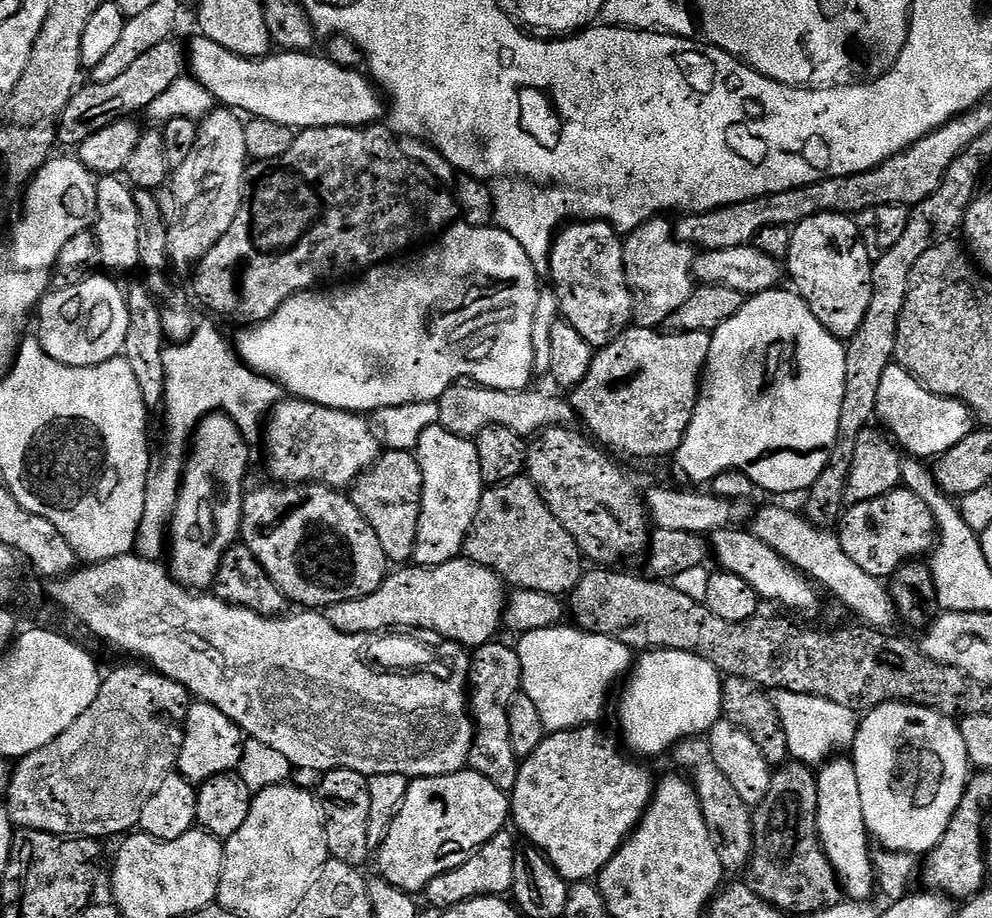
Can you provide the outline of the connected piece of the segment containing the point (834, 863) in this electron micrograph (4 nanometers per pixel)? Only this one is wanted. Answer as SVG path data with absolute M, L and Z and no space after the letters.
M832 758L816 772L818 786L818 834L830 866L836 871L843 895L852 902L868 902L877 891L873 841L862 815L856 766L848 758Z

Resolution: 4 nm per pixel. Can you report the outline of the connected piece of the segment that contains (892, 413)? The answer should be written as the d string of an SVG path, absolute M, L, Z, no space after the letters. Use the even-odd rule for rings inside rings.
M897 363L886 368L878 386L876 417L897 445L915 459L934 460L975 431L976 420L960 400L936 396Z

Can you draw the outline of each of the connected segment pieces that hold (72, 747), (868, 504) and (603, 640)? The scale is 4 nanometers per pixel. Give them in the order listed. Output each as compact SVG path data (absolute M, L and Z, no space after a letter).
M140 666L144 668L116 668L112 673L103 677L100 685L100 693L98 698L94 698L94 706L90 706L90 710L86 710L86 714L82 714L82 718L78 718L78 722L74 722L74 726L70 726L70 730L62 730L62 734L58 738L54 738L54 742L50 742L46 746L42 746L42 750L34 750L34 754L26 754L21 756L19 760L15 761L12 770L12 781L8 787L8 795L6 803L8 806L8 817L12 820L16 828L29 828L30 830L42 830L49 832L55 836L87 836L89 838L105 838L104 836L116 836L115 838L123 837L125 834L131 833L133 829L139 825L142 818L142 809L146 807L146 802L150 802L150 798L154 798L154 794L158 790L158 786L162 786L162 782L167 776L173 775L174 769L179 762L180 751L183 748L184 740L184 724L187 722L187 712L190 705L190 694L178 682L174 682L170 678L161 676L159 672L153 670L148 666Z
M903 486L873 500L852 504L843 513L839 524L838 535L842 550L846 550L851 561L862 566L866 574L877 578L891 577L903 564L923 557L920 556L923 552L931 553L937 543L936 538L938 540L936 519L933 518L932 511L926 506L926 502L922 502L922 498L918 498L918 494Z
M575 626L525 632L519 640L515 650L522 662L522 690L538 706L548 734L599 725L612 687L629 675L634 663L633 649L622 642Z

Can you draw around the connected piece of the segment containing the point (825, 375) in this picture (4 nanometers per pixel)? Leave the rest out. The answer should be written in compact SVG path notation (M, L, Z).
M773 290L763 292L757 296L750 296L745 299L744 304L722 326L711 333L710 354L704 363L704 374L700 381L700 394L696 397L694 414L690 418L690 426L682 438L680 448L674 454L674 461L680 467L680 472L689 480L689 485L704 486L714 477L723 472L745 472L756 484L757 489L768 492L800 492L812 487L812 483L822 474L826 462L832 453L834 442L838 438L838 414L842 414L842 394L846 394L846 354L845 345L835 336L831 336L814 318L808 303L802 297L796 295L795 291Z

